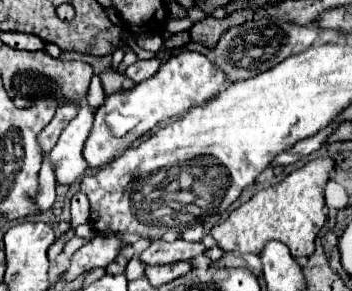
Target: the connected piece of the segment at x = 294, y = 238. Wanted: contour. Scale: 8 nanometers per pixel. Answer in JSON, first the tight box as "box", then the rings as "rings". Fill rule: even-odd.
{"box":[211,157,335,257],"rings":[[[317,157],[305,163],[301,169],[289,173],[281,183],[257,191],[239,209],[231,211],[221,225],[211,229],[211,235],[215,237],[217,245],[223,251],[237,251],[243,255],[259,253],[269,239],[279,239],[291,249],[293,257],[309,257],[315,251],[315,237],[327,221],[327,215],[323,213],[323,191],[333,167],[335,161],[331,157]]]}

